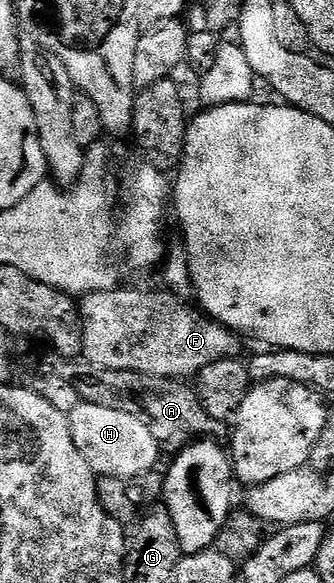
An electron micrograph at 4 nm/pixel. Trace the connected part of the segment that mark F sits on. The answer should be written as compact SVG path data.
M120 287L109 291L84 293L79 301L79 314L83 317L82 356L96 369L121 369L176 379L198 378L200 371L209 367L209 363L230 357L238 358L243 349L242 343L239 342L242 341L240 334L222 322L215 321L202 308L190 304L190 300L168 291L146 293L143 289Z

